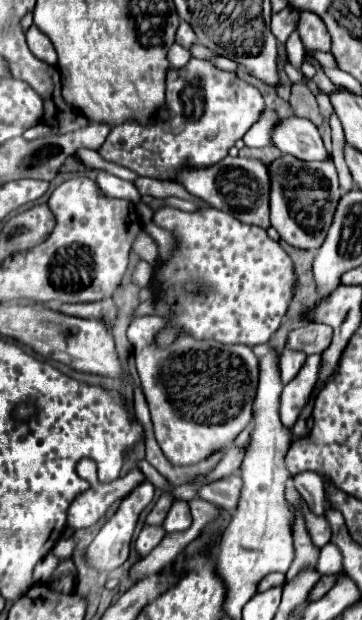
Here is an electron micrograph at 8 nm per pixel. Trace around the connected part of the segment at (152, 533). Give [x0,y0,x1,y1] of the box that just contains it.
[136,528,164,556]

